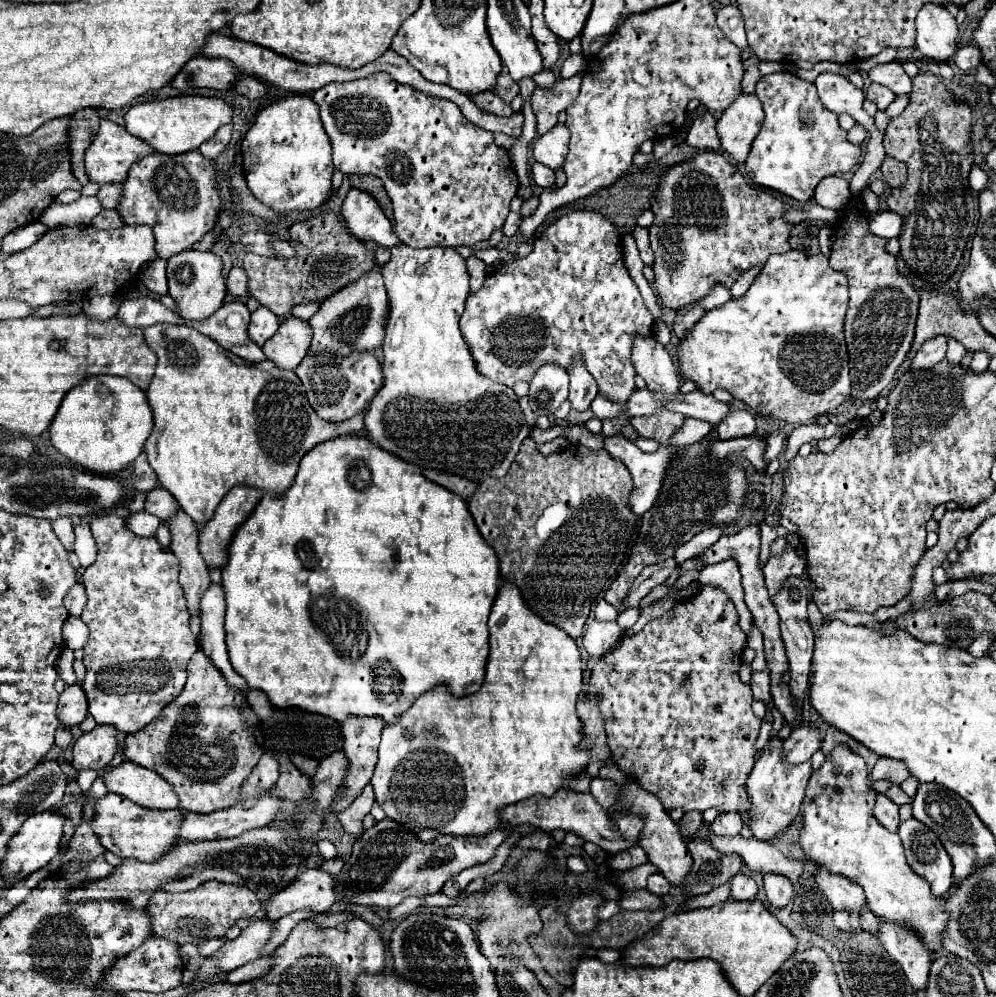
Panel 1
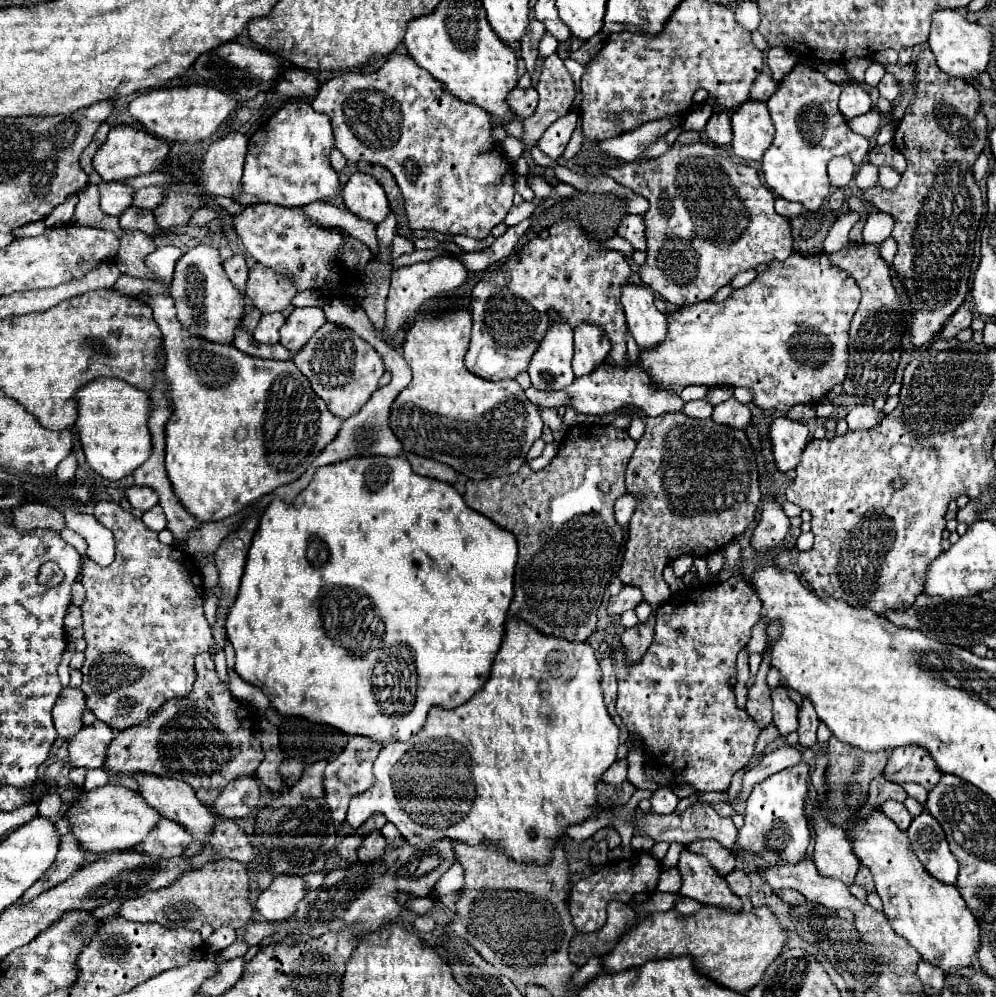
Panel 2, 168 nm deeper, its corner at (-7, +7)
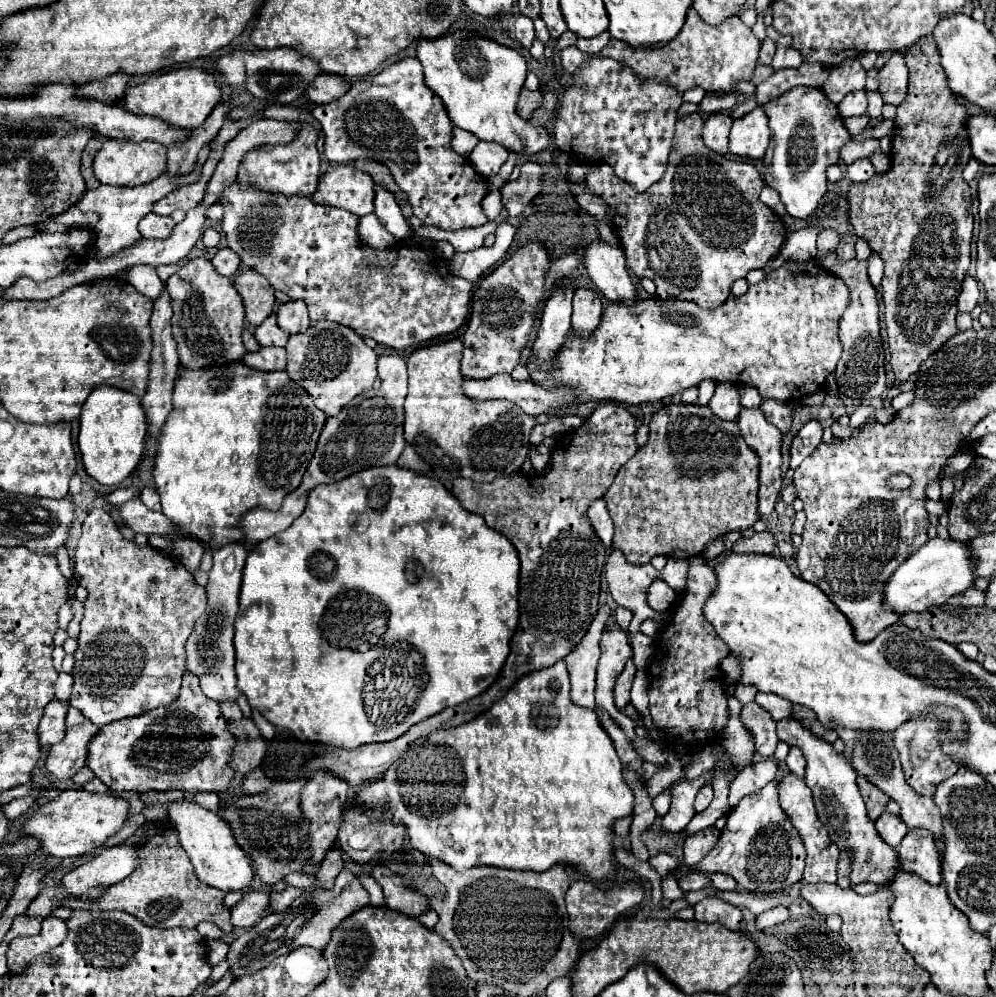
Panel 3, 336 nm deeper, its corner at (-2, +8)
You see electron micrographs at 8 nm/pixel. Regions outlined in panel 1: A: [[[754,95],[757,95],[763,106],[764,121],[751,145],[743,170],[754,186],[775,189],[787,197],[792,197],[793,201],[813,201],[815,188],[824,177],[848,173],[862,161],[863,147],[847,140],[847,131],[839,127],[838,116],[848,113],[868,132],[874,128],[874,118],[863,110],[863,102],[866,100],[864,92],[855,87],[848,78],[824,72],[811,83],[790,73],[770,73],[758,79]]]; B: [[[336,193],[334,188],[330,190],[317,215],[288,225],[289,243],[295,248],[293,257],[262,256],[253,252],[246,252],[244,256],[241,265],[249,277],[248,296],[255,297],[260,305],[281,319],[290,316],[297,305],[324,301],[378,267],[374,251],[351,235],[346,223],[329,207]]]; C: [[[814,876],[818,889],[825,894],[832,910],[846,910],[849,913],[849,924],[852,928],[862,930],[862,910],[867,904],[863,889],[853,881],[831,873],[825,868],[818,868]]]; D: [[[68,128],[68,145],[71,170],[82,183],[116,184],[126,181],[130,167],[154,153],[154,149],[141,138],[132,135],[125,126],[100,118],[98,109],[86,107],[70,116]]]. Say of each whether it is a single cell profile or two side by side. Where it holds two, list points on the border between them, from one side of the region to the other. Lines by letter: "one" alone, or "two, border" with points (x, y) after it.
A: two, border (814, 83), (820, 102), (837, 116)
B: one
C: one
D: two, border (100, 118), (95, 136), (83, 154), (84, 170), (89, 180)

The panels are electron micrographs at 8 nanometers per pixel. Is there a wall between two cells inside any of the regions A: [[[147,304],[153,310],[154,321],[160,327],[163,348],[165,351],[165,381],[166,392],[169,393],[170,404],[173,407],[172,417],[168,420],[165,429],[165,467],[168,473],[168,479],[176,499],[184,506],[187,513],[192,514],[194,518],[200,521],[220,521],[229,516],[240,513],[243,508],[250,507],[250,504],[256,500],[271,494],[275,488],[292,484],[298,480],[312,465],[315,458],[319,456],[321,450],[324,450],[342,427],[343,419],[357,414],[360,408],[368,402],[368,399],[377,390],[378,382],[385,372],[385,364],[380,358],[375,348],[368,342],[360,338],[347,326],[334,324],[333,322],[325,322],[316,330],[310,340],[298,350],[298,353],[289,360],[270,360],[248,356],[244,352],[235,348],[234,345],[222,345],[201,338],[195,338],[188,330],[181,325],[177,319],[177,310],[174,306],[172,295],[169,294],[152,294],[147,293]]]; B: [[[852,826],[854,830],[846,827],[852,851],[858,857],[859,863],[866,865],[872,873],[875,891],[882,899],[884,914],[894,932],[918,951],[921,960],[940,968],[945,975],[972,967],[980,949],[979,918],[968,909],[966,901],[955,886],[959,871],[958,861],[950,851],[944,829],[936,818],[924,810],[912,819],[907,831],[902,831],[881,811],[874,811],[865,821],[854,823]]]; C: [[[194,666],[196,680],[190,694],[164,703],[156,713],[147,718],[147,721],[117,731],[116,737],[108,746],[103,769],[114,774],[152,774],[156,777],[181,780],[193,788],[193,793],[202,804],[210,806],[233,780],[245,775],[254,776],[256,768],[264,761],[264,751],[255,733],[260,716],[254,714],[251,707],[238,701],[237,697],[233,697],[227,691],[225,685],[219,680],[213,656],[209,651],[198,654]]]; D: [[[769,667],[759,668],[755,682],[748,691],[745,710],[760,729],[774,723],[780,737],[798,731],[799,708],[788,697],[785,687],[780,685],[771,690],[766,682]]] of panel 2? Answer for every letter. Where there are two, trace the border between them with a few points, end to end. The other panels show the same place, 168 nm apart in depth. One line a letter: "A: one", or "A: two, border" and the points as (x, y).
A: two, border (291, 359), (308, 380), (311, 389), (326, 405), (327, 409), (342, 419)
B: two, border (906, 831), (905, 834), (909, 839), (915, 856), (924, 869), (937, 879), (954, 885)
C: one
D: two, border (771, 690), (772, 706), (773, 722)

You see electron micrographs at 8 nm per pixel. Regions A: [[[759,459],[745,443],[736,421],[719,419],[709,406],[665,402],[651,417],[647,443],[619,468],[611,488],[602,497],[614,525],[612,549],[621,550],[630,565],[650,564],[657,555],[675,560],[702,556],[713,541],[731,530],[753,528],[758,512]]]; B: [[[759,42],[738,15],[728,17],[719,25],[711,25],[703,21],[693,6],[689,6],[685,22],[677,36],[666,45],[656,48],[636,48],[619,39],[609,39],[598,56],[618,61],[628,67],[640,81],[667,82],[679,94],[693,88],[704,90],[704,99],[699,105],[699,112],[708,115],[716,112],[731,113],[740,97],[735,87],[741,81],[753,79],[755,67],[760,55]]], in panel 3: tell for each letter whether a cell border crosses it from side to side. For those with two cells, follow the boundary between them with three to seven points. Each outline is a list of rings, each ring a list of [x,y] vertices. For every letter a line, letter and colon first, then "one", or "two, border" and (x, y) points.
A: one
B: two, border (705, 93), (721, 93), (723, 95), (727, 92), (736, 93)

